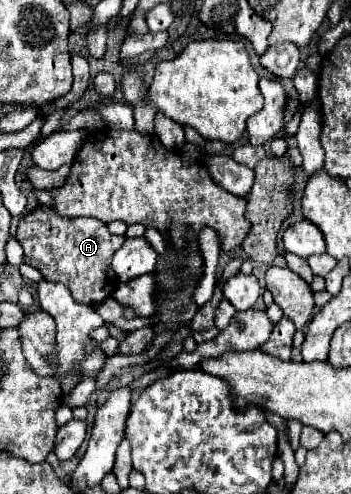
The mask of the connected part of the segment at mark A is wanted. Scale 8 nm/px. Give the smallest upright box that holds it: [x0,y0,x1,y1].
[17,205,123,307]

